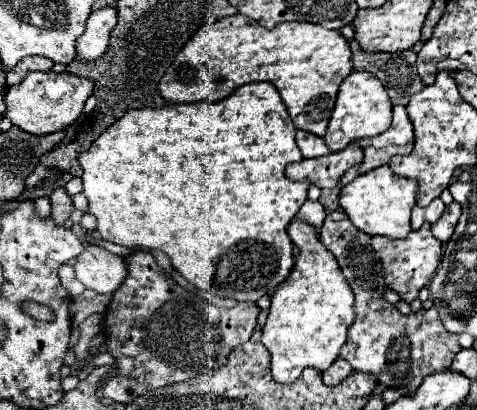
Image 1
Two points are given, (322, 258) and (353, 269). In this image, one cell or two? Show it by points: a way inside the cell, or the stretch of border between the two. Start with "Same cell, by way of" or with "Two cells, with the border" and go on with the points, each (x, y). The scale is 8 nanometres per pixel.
Two cells, with the border (319, 233), (322, 243), (336, 256), (342, 273), (352, 286), (355, 295), (354, 309), (356, 320), (350, 325), (347, 332), (347, 341), (341, 348)

